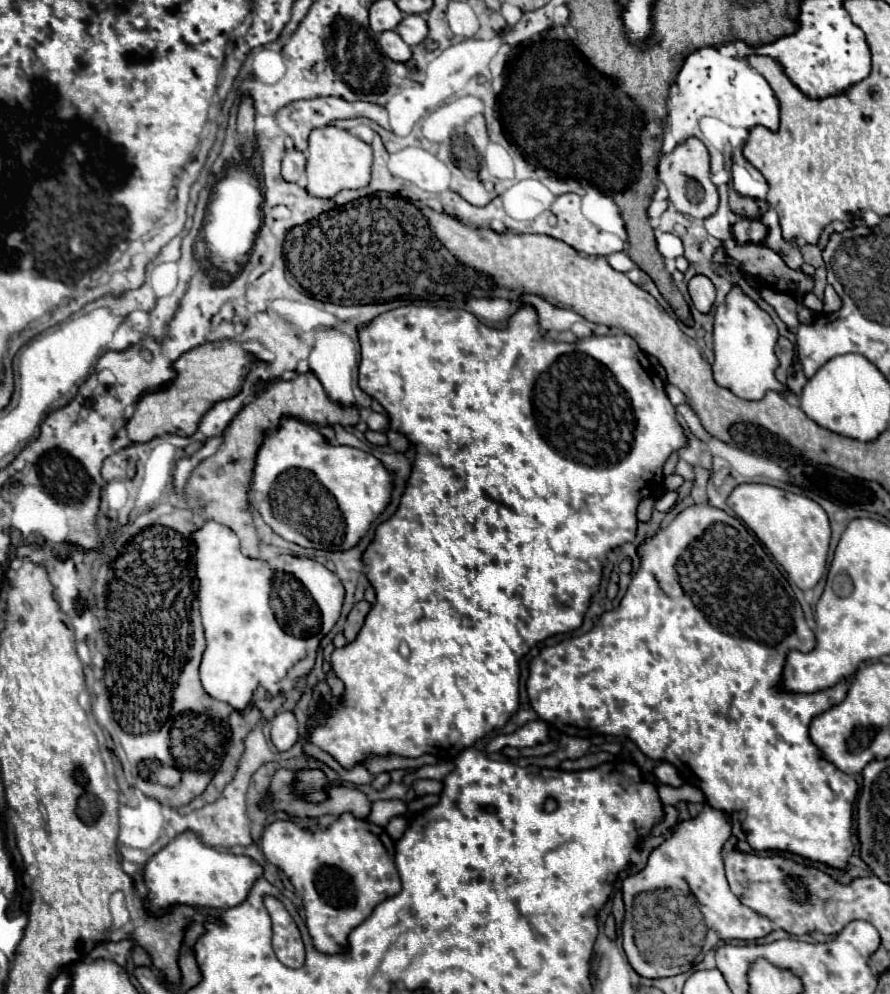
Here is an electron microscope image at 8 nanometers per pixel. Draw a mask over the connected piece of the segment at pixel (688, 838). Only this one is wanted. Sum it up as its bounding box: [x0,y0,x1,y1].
[621,804,773,978]

